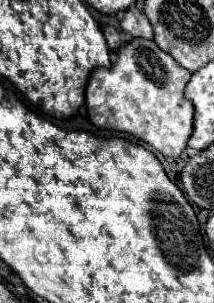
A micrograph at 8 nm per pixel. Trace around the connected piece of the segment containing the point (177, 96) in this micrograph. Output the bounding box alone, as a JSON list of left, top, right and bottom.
[85,37,193,157]

